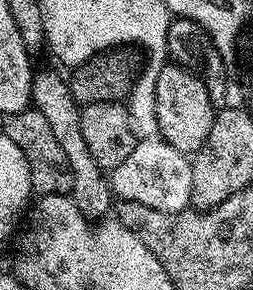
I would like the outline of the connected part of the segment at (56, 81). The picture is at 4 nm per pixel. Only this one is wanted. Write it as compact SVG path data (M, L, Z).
M52 69L35 70L30 97L33 108L48 119L48 125L51 126L60 149L63 149L64 155L68 157L70 172L73 175L70 196L74 204L89 219L107 216L111 210L114 195L103 168L96 165L88 145L85 144L84 133L81 132L80 126L81 108L72 97L69 82L64 75L62 77Z

